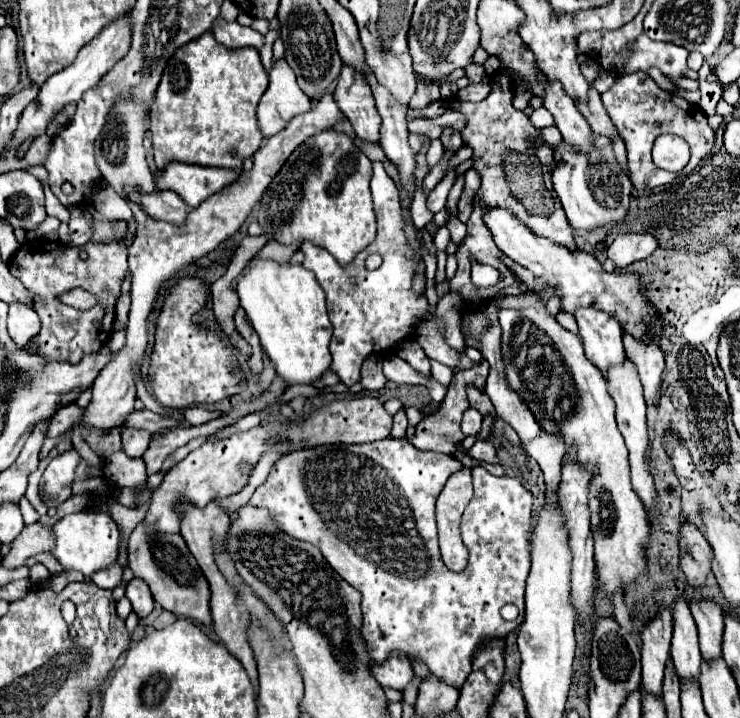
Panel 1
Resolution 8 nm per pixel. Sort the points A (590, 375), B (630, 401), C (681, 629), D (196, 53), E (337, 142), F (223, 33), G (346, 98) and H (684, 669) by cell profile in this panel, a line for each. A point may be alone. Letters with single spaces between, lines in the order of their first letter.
A
B
C H
D
E
F
G

